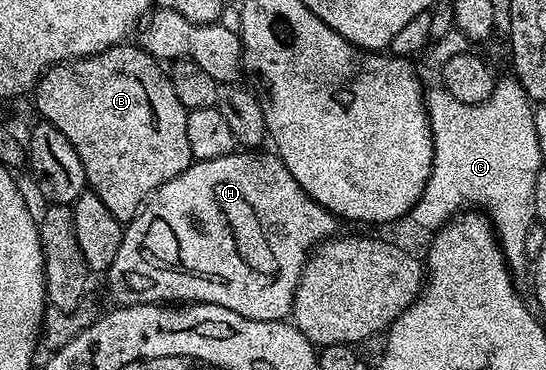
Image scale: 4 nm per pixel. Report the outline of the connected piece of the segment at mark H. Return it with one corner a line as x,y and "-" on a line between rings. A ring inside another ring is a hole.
231,153
214,157
212,160
193,161
178,177
166,181
144,204
139,215
124,227
122,245
118,245
118,257
114,257
114,265
110,265
106,272
108,278
108,295
113,299
113,304
121,307
133,307
143,303
157,305
191,305
194,303
209,303
218,305
222,309
230,309
250,321
274,321
275,323
287,320
292,313
292,302
304,262
319,243
333,238
337,234
338,220
318,201
314,201
304,192
302,185
294,181
290,169
280,159
279,155
269,153

